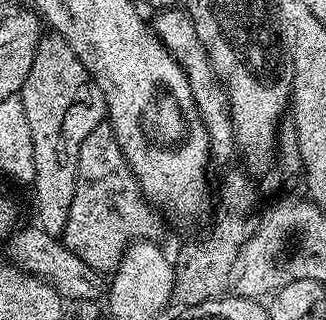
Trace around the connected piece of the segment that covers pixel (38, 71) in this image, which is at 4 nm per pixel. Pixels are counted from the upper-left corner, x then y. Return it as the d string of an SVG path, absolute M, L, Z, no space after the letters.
M55 34L41 35L34 66L30 66L18 95L26 110L26 122L30 122L30 142L34 142L34 178L30 184L36 187L37 221L46 234L60 238L66 218L70 218L70 202L74 202L78 150L82 150L86 134L106 120L104 95L86 66L78 62L78 54Z

